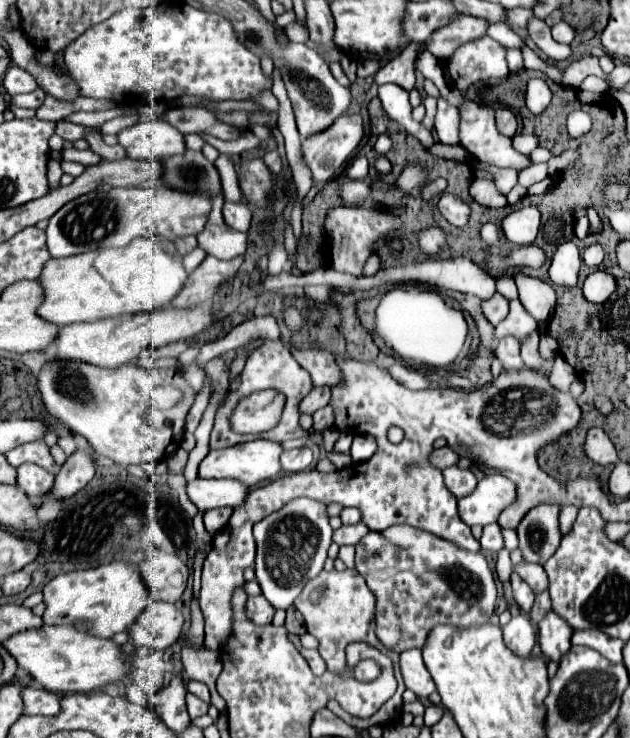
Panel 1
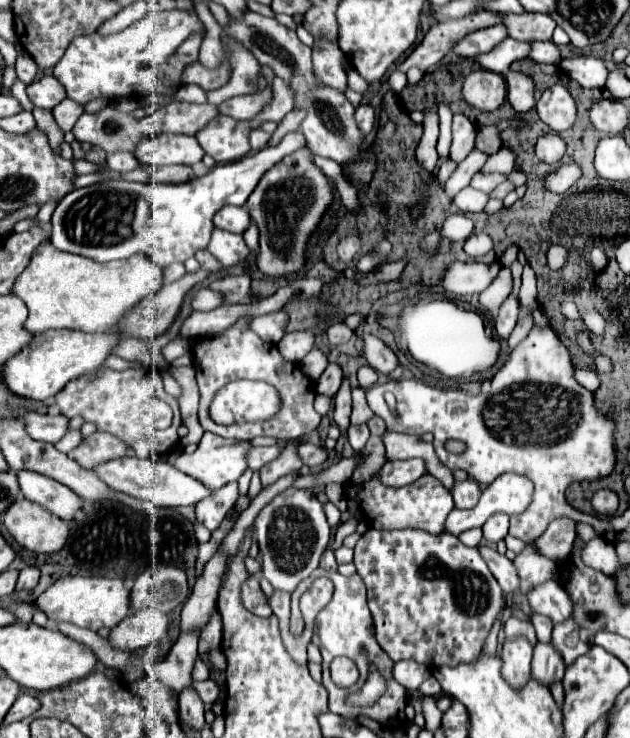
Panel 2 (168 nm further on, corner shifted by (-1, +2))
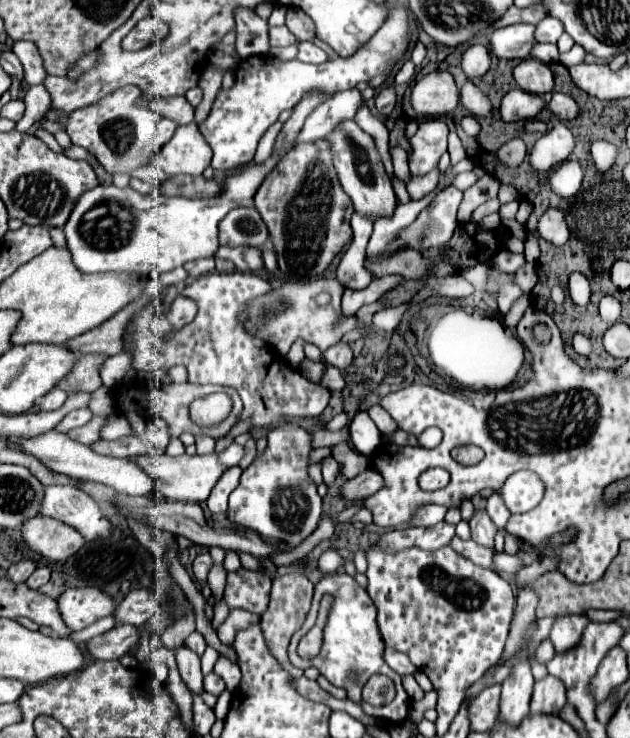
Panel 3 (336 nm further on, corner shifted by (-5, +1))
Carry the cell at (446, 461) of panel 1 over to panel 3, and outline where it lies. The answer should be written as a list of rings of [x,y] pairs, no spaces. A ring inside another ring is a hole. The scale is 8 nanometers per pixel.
[[[370,467],[358,475],[356,479],[352,481],[346,481],[338,487],[338,493],[344,501],[360,501],[372,493],[376,493],[380,487],[382,487],[382,477],[376,473],[376,471],[370,471]]]

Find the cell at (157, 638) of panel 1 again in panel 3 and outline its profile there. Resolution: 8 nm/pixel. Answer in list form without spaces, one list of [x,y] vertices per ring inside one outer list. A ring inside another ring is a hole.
[[[116,625],[114,629],[92,637],[86,643],[90,655],[98,661],[112,661],[124,657],[136,643],[138,643],[138,629],[132,625]]]

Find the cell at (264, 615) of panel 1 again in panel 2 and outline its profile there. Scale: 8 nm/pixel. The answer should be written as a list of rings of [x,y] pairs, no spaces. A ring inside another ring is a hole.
[[[250,576],[244,584],[242,584],[242,604],[256,616],[262,616],[262,618],[268,618],[272,614],[270,610],[270,604],[266,600],[266,596],[262,594],[260,590],[260,584],[258,584],[258,578]]]

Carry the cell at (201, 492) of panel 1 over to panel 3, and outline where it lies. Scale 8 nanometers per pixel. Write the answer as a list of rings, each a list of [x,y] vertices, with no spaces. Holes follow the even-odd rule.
[[[56,429],[46,431],[38,437],[22,439],[20,441],[20,451],[26,453],[26,455],[36,457],[42,465],[46,465],[54,473],[74,477],[74,479],[84,479],[84,481],[96,481],[96,483],[112,487],[114,491],[118,491],[122,495],[132,495],[132,497],[134,495],[150,495],[150,493],[154,493],[154,487],[156,487],[156,481],[152,477],[148,477],[136,463],[130,463],[128,459],[98,455],[90,447],[70,439],[66,433],[60,433]]]

